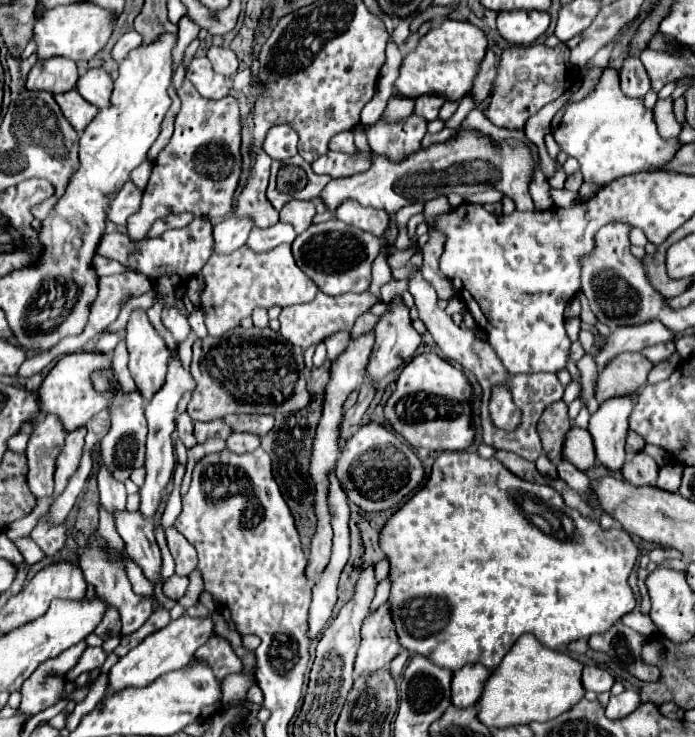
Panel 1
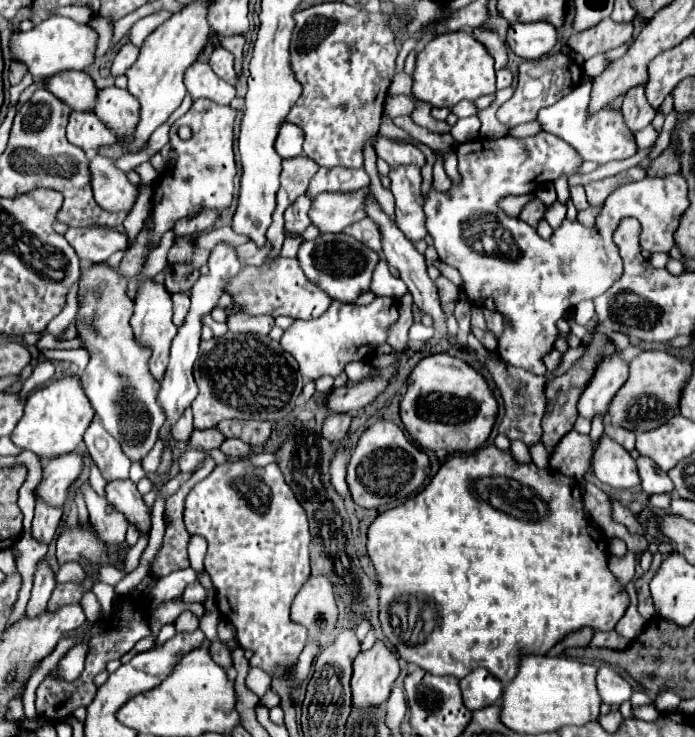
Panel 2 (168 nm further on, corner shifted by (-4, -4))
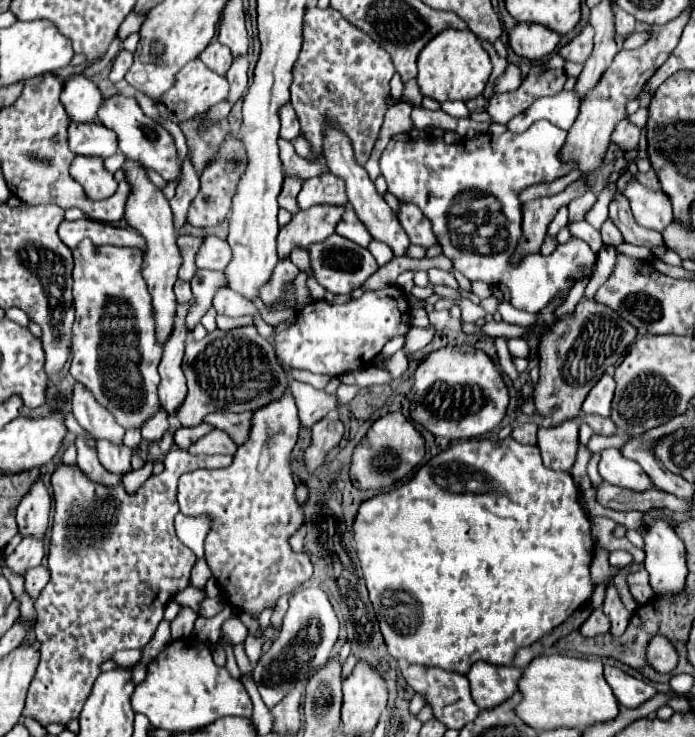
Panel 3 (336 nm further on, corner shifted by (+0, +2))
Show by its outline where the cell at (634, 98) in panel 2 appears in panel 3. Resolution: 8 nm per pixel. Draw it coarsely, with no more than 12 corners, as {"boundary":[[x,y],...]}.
{"boundary":[[620,120],[612,140],[624,150],[638,144],[640,128]]}

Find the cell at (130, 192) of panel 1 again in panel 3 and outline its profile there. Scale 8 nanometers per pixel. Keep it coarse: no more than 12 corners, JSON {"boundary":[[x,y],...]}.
{"boundary":[[76,156],[70,174],[94,200],[118,188],[102,158]]}

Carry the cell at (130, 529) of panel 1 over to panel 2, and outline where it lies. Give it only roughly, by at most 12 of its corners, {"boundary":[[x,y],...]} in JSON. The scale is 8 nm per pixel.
{"boundary":[[132,480],[106,484],[106,498],[142,534],[150,512]]}

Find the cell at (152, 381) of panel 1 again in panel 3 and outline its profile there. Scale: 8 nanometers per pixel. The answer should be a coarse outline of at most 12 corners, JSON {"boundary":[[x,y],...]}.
{"boundary":[[126,160],[124,218],[146,240],[142,276],[156,342],[174,328],[182,258],[172,210],[140,162]]}

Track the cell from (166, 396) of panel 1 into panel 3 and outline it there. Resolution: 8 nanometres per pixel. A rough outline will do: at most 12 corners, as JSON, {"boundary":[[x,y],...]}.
{"boundary":[[196,270],[186,328],[192,334],[228,284],[222,270]]}

